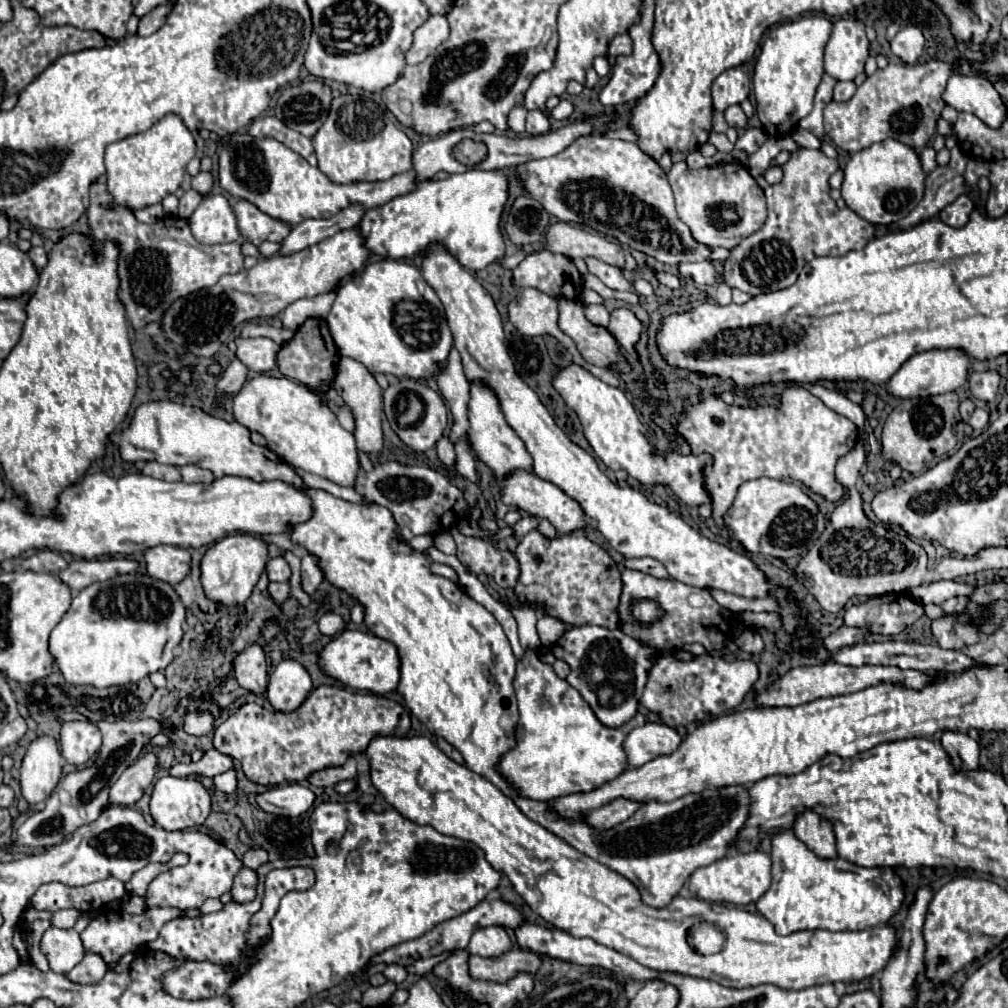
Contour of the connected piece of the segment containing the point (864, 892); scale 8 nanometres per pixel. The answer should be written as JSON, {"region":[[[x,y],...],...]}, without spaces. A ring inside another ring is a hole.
{"region":[[[793,829],[775,831],[771,837],[771,843],[773,843],[773,851],[771,851],[773,883],[767,889],[767,893],[757,901],[757,909],[765,919],[769,919],[775,925],[777,933],[781,935],[789,935],[803,929],[827,929],[827,931],[869,929],[869,927],[887,923],[903,905],[905,885],[891,867],[867,869],[867,867],[853,865],[851,861],[841,857],[823,859],[815,855],[801,839],[797,839]]]}

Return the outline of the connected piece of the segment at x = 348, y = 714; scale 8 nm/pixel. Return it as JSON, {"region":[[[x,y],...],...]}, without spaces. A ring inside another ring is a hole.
{"region":[[[319,685],[309,693],[305,703],[289,715],[267,711],[254,702],[242,705],[216,727],[213,745],[219,752],[239,759],[249,781],[273,787],[299,783],[317,769],[343,765],[351,755],[365,753],[371,739],[379,735],[407,737],[409,729],[409,711],[393,699],[349,691],[337,685]]]}

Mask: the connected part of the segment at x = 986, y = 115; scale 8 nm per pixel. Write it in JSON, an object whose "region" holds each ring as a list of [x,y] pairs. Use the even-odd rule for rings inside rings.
{"region":[[[953,75],[943,93],[945,103],[957,111],[977,115],[983,123],[997,129],[1005,119],[1005,107],[993,83],[985,77]]]}

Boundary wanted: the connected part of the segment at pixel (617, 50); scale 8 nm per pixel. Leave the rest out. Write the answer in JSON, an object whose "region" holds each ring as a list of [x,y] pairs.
{"region":[[[625,33],[625,35],[617,35],[611,45],[609,45],[609,55],[615,59],[619,55],[631,55],[633,53],[633,41],[631,37]]]}

